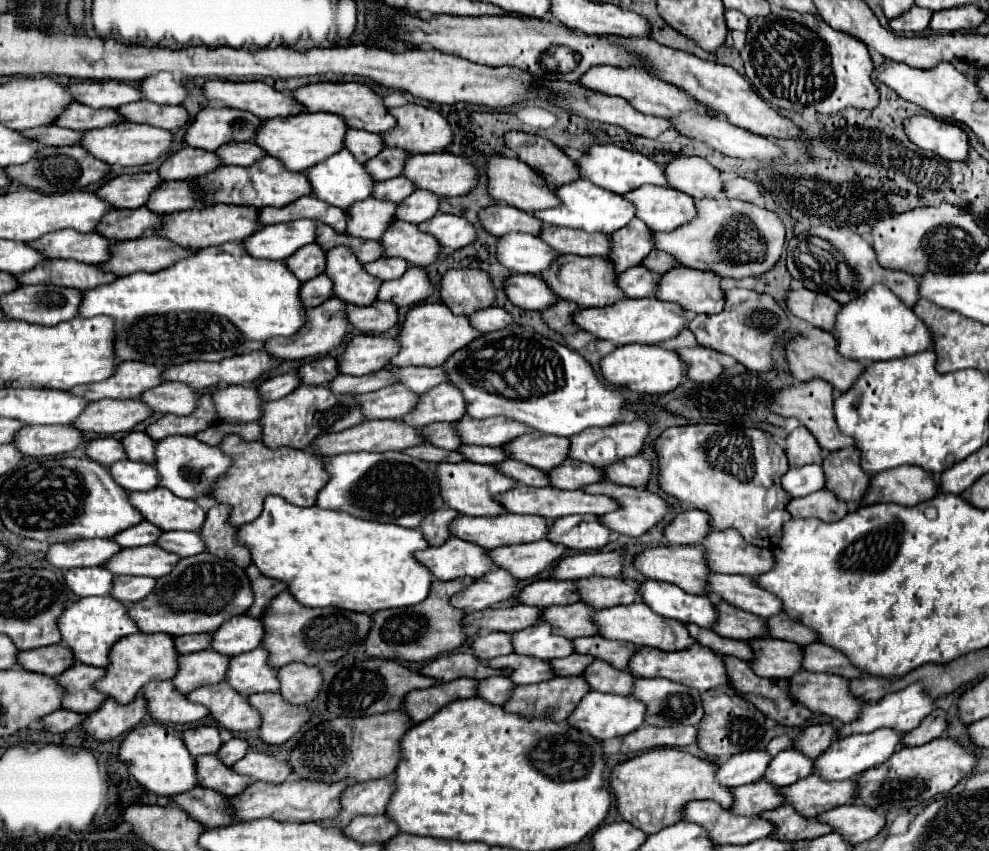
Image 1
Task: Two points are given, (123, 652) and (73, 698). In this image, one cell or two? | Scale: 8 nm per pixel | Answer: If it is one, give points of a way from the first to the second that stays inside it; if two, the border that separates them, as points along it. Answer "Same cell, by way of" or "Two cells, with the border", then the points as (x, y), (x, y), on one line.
Two cells, with the border (104, 669), (104, 676), (101, 679), (98, 679), (98, 682), (94, 685), (94, 689), (97, 689), (100, 693), (107, 695), (107, 698)

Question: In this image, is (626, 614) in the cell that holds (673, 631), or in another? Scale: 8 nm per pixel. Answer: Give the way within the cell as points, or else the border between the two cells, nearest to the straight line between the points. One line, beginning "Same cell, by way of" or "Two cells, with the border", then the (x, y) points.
Same cell, by way of (649, 626)

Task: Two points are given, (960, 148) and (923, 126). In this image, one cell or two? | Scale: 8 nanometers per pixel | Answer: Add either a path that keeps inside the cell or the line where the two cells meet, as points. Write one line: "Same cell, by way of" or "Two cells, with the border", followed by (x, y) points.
Same cell, by way of (943, 136)

